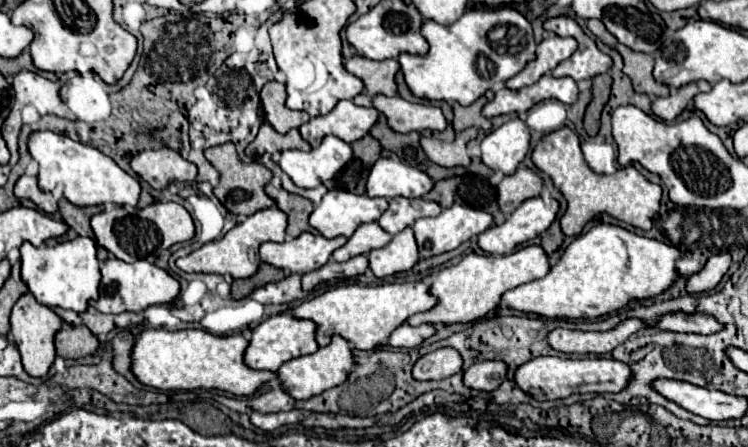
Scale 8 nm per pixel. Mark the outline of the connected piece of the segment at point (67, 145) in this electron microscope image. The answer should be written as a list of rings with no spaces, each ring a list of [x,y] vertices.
[[[33,132],[29,136],[29,152],[39,164],[39,188],[43,192],[61,192],[75,206],[99,206],[115,202],[119,206],[137,206],[141,186],[137,178],[121,170],[109,156],[99,150],[75,142],[55,132]]]

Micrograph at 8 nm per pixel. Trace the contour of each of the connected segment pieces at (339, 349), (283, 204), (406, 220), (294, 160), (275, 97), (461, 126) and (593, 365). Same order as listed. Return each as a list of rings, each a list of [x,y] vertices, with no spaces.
[[[333,336],[331,344],[325,348],[319,348],[315,354],[299,356],[299,358],[285,362],[277,370],[277,376],[283,384],[283,390],[289,396],[293,396],[295,400],[307,400],[307,398],[313,398],[315,394],[321,394],[323,390],[329,390],[329,388],[343,384],[353,368],[355,368],[355,360],[353,360],[349,342],[343,336]]]
[[[267,184],[265,192],[287,214],[287,218],[289,218],[287,236],[297,238],[301,232],[313,232],[313,228],[309,226],[309,214],[313,212],[313,204],[307,198],[301,198],[297,194],[285,194],[285,192],[281,192],[281,196],[277,196],[277,192],[271,184]]]
[[[393,198],[389,202],[389,208],[383,212],[383,216],[377,220],[379,226],[389,234],[399,234],[403,228],[413,226],[415,220],[425,216],[441,214],[441,206],[437,202],[427,202],[423,198]]]
[[[327,136],[309,152],[283,150],[279,166],[299,188],[317,188],[319,184],[333,180],[351,158],[353,150],[347,142]]]
[[[267,82],[261,90],[261,104],[263,104],[263,112],[265,112],[265,120],[281,134],[289,132],[291,128],[299,128],[303,122],[309,120],[309,116],[305,112],[297,112],[297,110],[289,110],[285,106],[285,84],[281,82]]]
[[[481,96],[477,102],[473,102],[471,106],[461,106],[461,104],[453,104],[453,112],[455,112],[455,120],[453,120],[453,128],[455,132],[463,132],[471,126],[475,128],[483,128],[483,130],[491,130],[491,120],[487,120],[481,114],[481,108],[485,106],[485,96]]]
[[[541,356],[525,362],[515,370],[515,386],[525,394],[533,396],[535,400],[563,400],[571,394],[605,394],[605,392],[621,392],[633,380],[633,372],[625,362],[619,360],[563,360]]]

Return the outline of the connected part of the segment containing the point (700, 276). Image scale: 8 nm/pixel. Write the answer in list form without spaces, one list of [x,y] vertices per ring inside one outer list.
[[[723,252],[723,254],[715,254],[707,260],[707,264],[703,266],[703,270],[699,270],[697,274],[693,274],[687,280],[687,292],[689,294],[699,294],[699,292],[707,292],[713,290],[721,278],[725,276],[725,272],[729,270],[731,264],[731,254]]]

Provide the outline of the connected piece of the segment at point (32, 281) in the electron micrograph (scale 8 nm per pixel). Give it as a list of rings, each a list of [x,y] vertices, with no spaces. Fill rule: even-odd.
[[[77,236],[75,240],[61,242],[55,246],[31,246],[23,242],[21,246],[21,278],[37,302],[49,308],[65,308],[73,312],[85,312],[89,300],[99,296],[99,260],[97,246],[91,238]]]

